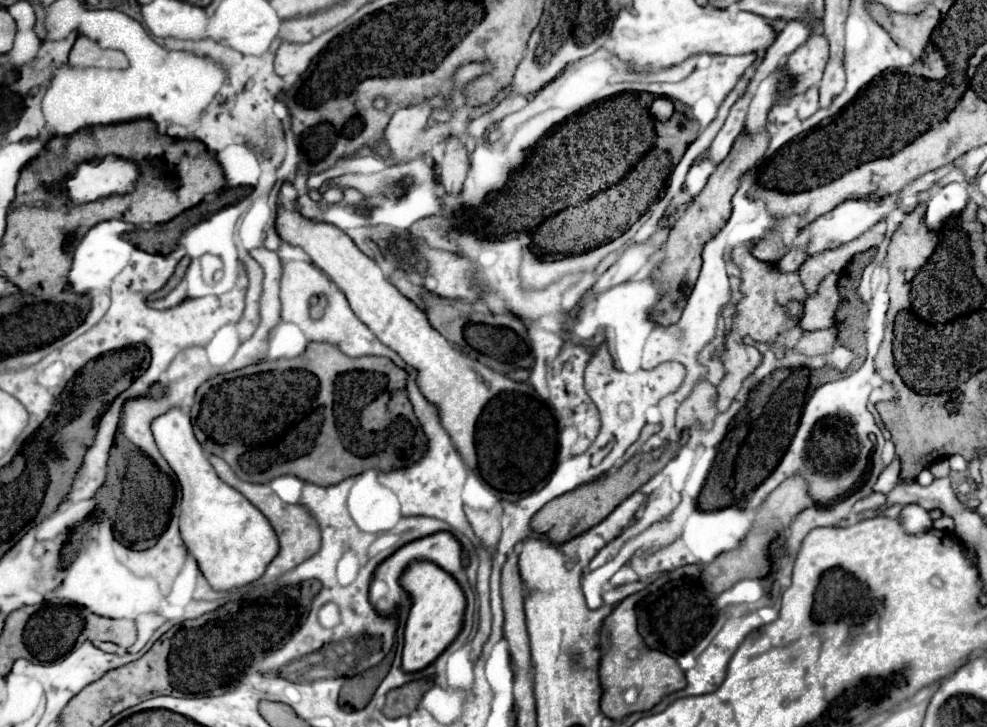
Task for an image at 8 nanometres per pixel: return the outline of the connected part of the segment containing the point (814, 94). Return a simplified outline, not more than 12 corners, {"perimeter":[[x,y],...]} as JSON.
{"perimeter":[[818,90],[798,98],[796,116],[810,118],[818,110]]}

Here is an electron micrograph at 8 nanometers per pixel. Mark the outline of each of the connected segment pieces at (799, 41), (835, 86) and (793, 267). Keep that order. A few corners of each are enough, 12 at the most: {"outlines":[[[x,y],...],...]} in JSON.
{"outlines":[[[790,20],[766,50],[764,64],[776,68],[812,36],[808,22]],[[842,54],[830,60],[820,80],[820,108],[846,86]],[[796,248],[776,264],[780,272],[796,272],[806,248]]]}

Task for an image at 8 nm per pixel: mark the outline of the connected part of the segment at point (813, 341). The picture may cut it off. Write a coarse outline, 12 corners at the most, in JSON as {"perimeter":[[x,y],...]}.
{"perimeter":[[836,328],[804,332],[796,350],[808,356],[832,350]]}

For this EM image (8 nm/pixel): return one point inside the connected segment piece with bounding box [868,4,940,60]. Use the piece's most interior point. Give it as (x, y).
(911, 32)

